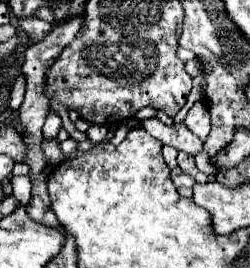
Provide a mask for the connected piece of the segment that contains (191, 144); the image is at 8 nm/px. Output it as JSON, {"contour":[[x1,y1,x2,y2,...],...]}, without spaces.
{"contour":[[150,117,150,119,144,121,144,129,146,129,152,137,160,139,164,145,170,145,170,147,174,147,174,149,178,149,178,151,184,151,184,153,192,155,192,157,196,157,196,155,202,151,202,145,204,145,204,143,200,141,200,137,194,135,184,123,162,125,158,119]]}

